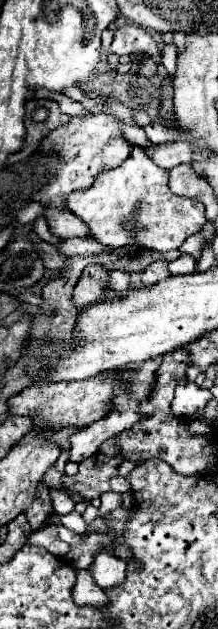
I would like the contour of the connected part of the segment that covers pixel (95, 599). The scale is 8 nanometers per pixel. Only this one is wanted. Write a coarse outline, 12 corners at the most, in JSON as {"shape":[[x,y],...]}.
{"shape":[[88,571],[78,573],[78,605],[106,605],[106,593]]}

